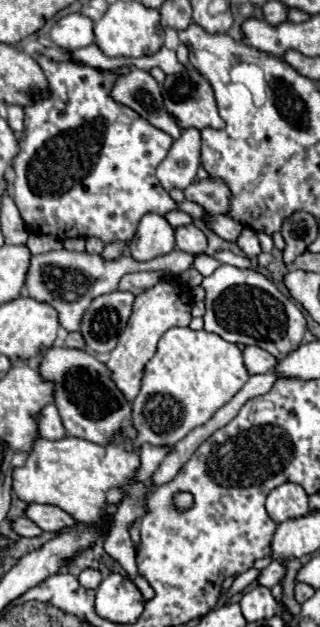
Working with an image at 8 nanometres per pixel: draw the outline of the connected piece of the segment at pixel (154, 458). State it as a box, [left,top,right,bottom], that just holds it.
[134,443,170,483]

